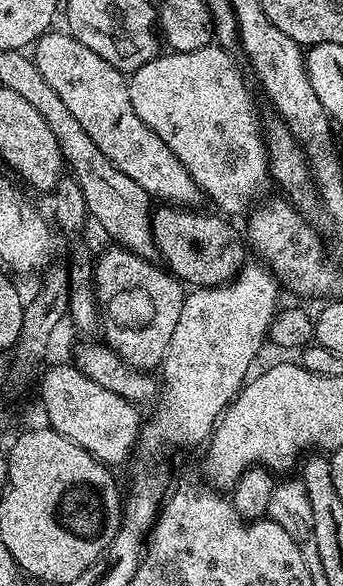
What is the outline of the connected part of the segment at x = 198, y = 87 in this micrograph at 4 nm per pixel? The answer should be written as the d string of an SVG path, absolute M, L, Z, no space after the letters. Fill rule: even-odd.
M217 44L196 52L166 52L133 71L128 78L136 116L140 116L140 120L144 120L144 124L148 124L148 128L152 128L152 132L156 132L156 136L172 148L203 195L211 198L226 216L245 215L255 205L258 189L268 182L268 147L264 141L264 126L261 121L258 123L258 110L254 107L250 86L241 68L234 63L234 56Z

